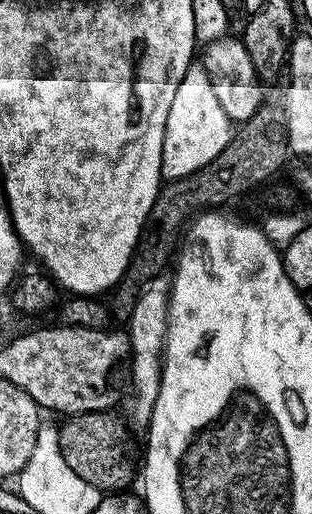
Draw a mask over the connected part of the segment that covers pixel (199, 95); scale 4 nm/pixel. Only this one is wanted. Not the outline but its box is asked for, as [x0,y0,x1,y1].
[162,66,232,181]

